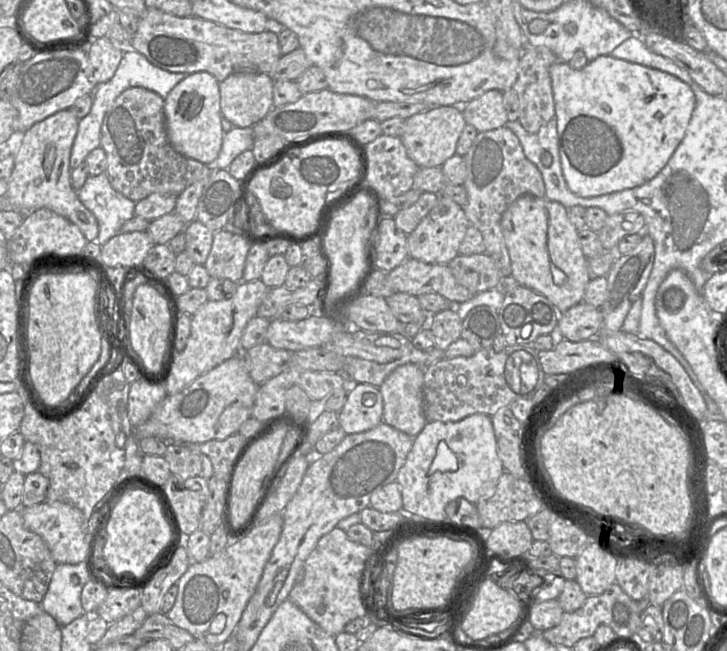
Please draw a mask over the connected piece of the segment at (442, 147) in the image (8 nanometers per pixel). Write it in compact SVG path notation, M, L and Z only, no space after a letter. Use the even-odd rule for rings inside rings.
M429 107L404 120L400 139L408 156L419 168L441 167L443 163L456 154L457 141L466 125L461 107Z

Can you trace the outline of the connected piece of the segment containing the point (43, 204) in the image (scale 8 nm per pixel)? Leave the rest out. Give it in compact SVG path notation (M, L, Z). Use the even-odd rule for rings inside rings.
M64 109L36 122L16 139L14 166L8 182L7 198L9 207L24 215L48 208L75 224L87 241L96 241L99 233L98 222L93 213L82 204L71 184L69 160L78 120L70 109Z

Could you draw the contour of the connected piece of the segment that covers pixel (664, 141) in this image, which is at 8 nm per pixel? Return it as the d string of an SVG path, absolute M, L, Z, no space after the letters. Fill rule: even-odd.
M611 55L599 56L581 69L556 61L549 72L562 174L569 190L583 198L634 188L657 175L682 141L695 107L692 89L677 77Z

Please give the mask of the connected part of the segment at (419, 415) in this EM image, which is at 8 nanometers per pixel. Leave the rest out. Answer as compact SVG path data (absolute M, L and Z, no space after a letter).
M415 364L397 367L379 387L383 398L383 422L416 437L427 419L424 413L424 370Z

